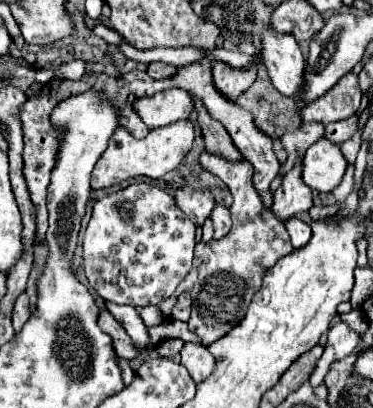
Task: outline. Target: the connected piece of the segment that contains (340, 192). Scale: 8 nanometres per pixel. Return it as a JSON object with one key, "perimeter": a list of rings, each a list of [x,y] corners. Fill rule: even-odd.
{"perimeter":[[[354,164],[348,165],[346,173],[344,173],[344,177],[342,177],[342,183],[332,191],[332,195],[336,197],[338,203],[342,203],[342,201],[348,197],[348,193],[352,191],[352,175],[354,175],[354,171]]]}

